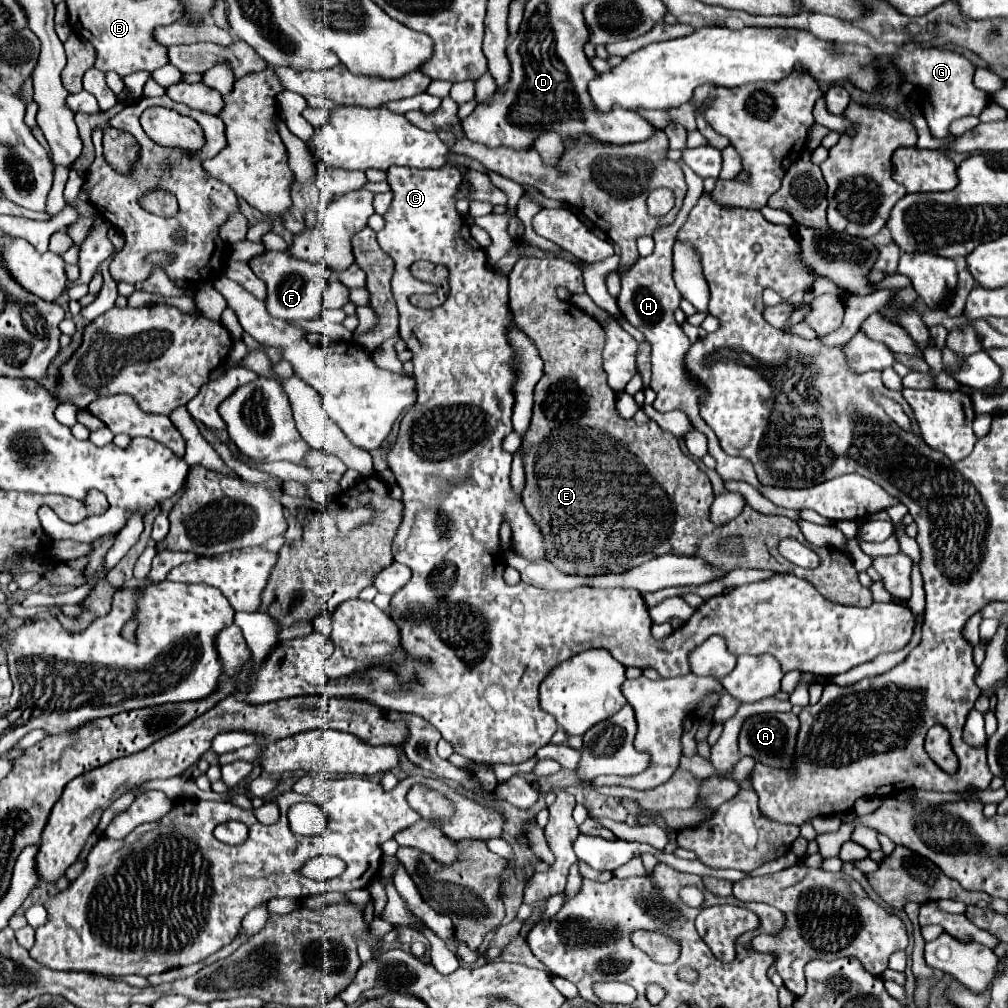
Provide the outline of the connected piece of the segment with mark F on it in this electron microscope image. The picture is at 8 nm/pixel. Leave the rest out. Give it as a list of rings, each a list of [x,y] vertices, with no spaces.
[[[267,251],[249,261],[255,275],[267,285],[267,311],[283,321],[317,319],[323,313],[323,291],[331,277],[327,265],[315,265],[309,261],[295,261],[287,251]]]

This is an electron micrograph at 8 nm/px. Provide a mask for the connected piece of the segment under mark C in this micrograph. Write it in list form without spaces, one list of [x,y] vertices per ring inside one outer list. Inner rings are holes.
[[[451,165],[439,169],[391,167],[387,171],[387,183],[393,191],[393,201],[383,215],[385,227],[377,231],[379,245],[395,261],[391,283],[399,311],[399,337],[413,353],[411,361],[415,365],[417,383],[417,401],[401,419],[397,441],[387,455],[387,467],[395,473],[397,485],[403,491],[403,521],[395,535],[393,559],[411,569],[411,581],[391,597],[389,615],[401,625],[401,643],[409,653],[409,661],[395,673],[369,669],[349,677],[329,679],[324,663],[334,652],[331,633],[311,633],[305,639],[285,641],[273,649],[245,701],[267,703],[297,695],[355,697],[389,710],[421,715],[435,725],[443,739],[453,745],[455,753],[463,757],[479,763],[515,765],[531,759],[557,731],[557,723],[551,715],[539,709],[541,681],[555,665],[585,649],[607,649],[625,667],[653,667],[661,677],[679,677],[689,673],[687,655],[695,645],[711,635],[719,635],[735,657],[743,653],[769,653],[779,661],[783,673],[801,671],[817,677],[833,677],[873,661],[881,653],[905,647],[915,627],[915,617],[905,605],[873,603],[865,609],[837,605],[817,593],[809,581],[795,575],[775,575],[769,581],[741,585],[731,593],[711,597],[695,609],[689,621],[665,639],[655,639],[651,635],[649,609],[635,589],[579,587],[575,591],[547,591],[527,583],[517,583],[513,587],[505,583],[505,567],[499,553],[501,523],[507,521],[511,526],[514,552],[530,561],[545,559],[545,543],[539,525],[529,517],[521,497],[511,489],[509,473],[513,455],[501,447],[505,435],[513,429],[511,411],[515,403],[511,391],[515,383],[515,369],[511,365],[513,349],[507,345],[505,337],[507,327],[513,321],[507,311],[507,277],[485,267],[483,247],[471,237],[469,225],[455,209],[455,193],[461,179],[461,171]],[[421,259],[443,263],[451,275],[451,293],[447,301],[435,309],[419,309],[409,303],[409,297],[413,295],[413,275],[409,267]],[[451,623],[471,623],[471,633],[431,633],[431,629],[451,629]],[[423,655],[431,659],[431,667],[417,661],[417,657]]]

